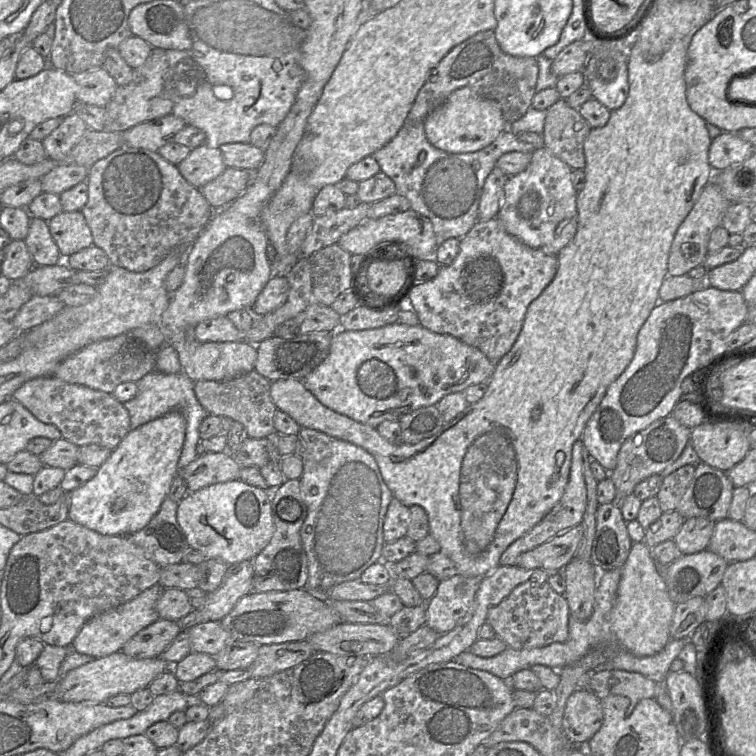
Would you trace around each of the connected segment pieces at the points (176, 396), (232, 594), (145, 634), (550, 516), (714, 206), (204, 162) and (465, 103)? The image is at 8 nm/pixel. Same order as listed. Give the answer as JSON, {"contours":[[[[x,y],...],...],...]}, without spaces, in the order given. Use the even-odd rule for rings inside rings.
{"contours":[[[[153,370],[143,376],[136,383],[137,393],[135,397],[125,403],[130,419],[130,429],[136,429],[150,421],[153,421],[169,412],[180,412],[186,422],[185,437],[181,454],[177,462],[177,473],[197,458],[196,445],[200,441],[199,426],[208,416],[208,413],[197,401],[194,394],[194,382],[184,373],[166,374]]],[[[246,560],[237,564],[228,565],[221,585],[213,592],[207,593],[206,601],[201,610],[204,620],[221,621],[237,604],[237,602],[252,592],[253,560]]],[[[158,619],[133,636],[121,652],[133,659],[161,657],[180,632],[176,621]]],[[[582,440],[574,442],[568,483],[564,493],[556,505],[530,531],[514,541],[501,555],[500,566],[517,565],[522,554],[528,552],[552,539],[554,536],[579,525],[587,505],[587,488],[583,476],[584,445]]],[[[711,181],[705,186],[692,210],[677,229],[668,258],[669,276],[686,275],[691,269],[704,263],[708,255],[710,235],[715,228],[721,226],[730,204],[716,183]]],[[[206,145],[191,149],[177,168],[182,177],[193,187],[201,188],[221,175],[227,168],[219,148]]],[[[464,86],[453,91],[448,98],[424,120],[428,141],[436,148],[450,153],[470,153],[491,144],[508,127],[500,105],[482,97]]]]}

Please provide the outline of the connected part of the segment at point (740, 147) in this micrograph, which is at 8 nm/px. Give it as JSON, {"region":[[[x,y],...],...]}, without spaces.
{"region":[[[721,132],[711,142],[708,162],[714,173],[748,159],[755,151],[749,142],[736,133]]]}

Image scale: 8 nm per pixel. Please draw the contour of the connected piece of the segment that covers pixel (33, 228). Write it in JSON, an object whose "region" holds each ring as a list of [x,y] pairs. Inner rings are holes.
{"region":[[[31,217],[24,242],[35,266],[54,266],[64,260],[50,234],[48,221]]]}

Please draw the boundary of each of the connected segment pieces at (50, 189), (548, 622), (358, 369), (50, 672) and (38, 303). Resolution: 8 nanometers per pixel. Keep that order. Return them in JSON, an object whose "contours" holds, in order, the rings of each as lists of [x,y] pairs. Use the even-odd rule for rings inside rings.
{"contours":[[[[59,164],[40,180],[42,190],[46,193],[60,195],[81,182],[85,182],[88,169],[75,164]]],[[[526,581],[492,607],[486,622],[509,648],[525,649],[564,642],[568,639],[569,606],[564,594],[555,592],[548,581]]],[[[393,323],[381,328],[361,331],[337,330],[335,333],[333,333],[328,356],[319,366],[317,366],[310,374],[308,374],[302,380],[302,382],[305,388],[311,392],[322,405],[339,414],[345,415],[356,422],[368,425],[376,429],[383,421],[399,421],[402,416],[408,413],[423,407],[435,405],[446,395],[463,392],[471,385],[476,385],[482,382],[488,383],[494,372],[494,369],[495,364],[490,361],[483,352],[475,347],[461,342],[454,336],[437,334],[429,331],[426,328],[423,328],[420,325],[408,326],[404,324]]],[[[45,645],[35,665],[45,682],[56,682],[69,671],[94,660],[93,657],[72,651],[70,647]]],[[[56,295],[32,296],[19,309],[12,323],[17,331],[23,332],[52,319],[64,306]]]]}

